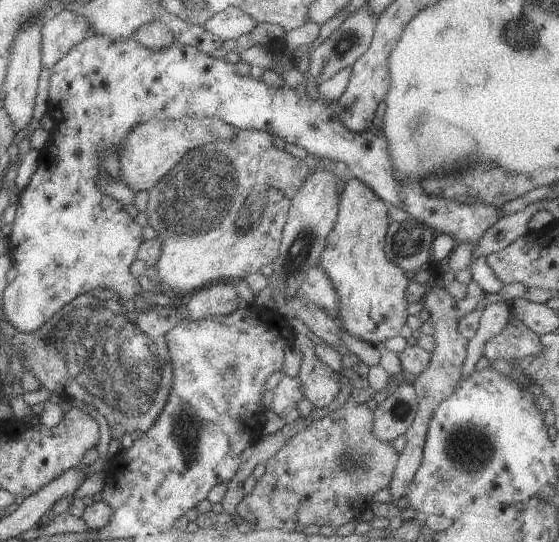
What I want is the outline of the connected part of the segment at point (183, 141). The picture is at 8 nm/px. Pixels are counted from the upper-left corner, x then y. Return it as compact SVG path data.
M184 117L180 120L151 120L136 125L118 150L124 184L135 193L152 190L158 180L172 170L182 157L192 149L215 143L231 141L237 135L235 126L214 117Z

